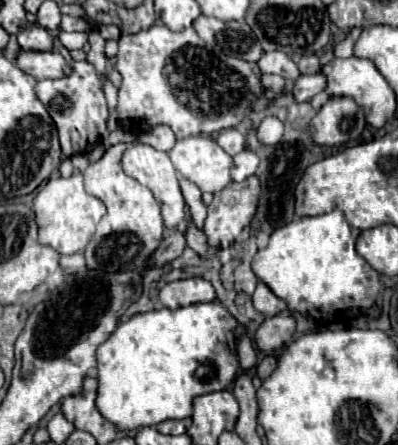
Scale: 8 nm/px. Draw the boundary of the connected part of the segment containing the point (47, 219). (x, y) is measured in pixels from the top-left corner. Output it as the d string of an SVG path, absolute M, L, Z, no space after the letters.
M72 174L70 178L60 176L46 182L34 198L34 214L38 224L38 242L52 246L58 254L76 254L88 246L96 224L106 214L106 208L102 206L102 200L84 190L82 174Z

